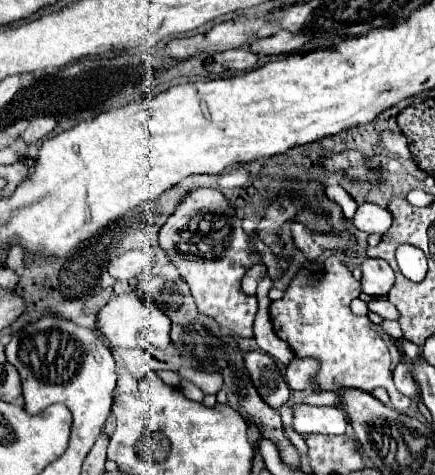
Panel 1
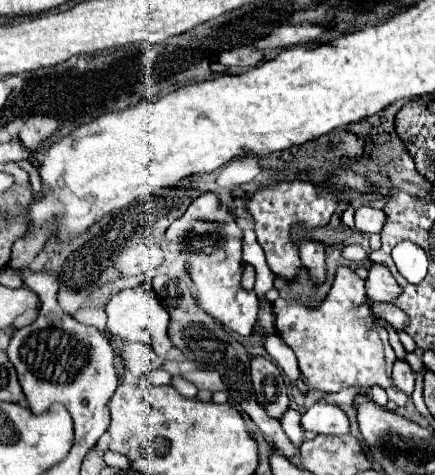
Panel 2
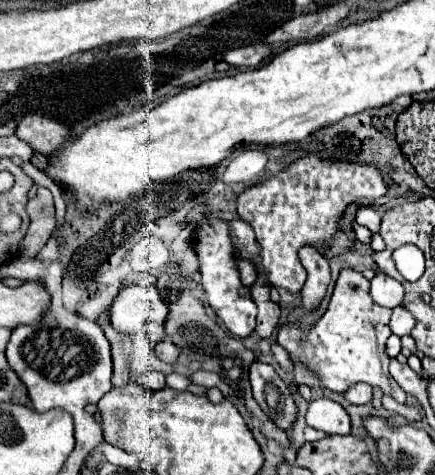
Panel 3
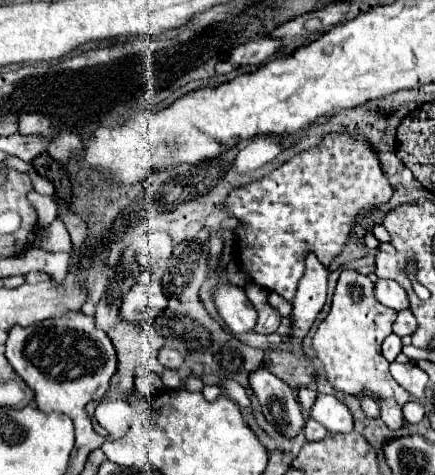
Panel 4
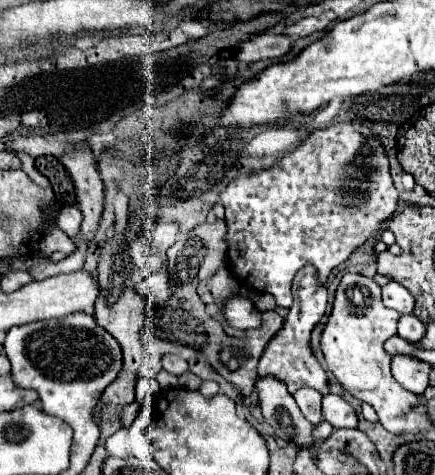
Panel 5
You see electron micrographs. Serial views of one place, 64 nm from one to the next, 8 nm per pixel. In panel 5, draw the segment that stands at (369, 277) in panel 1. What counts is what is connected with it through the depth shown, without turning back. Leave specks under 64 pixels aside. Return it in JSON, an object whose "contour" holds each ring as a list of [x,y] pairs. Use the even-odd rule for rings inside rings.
{"contour":[[[388,282],[382,286],[382,302],[388,308],[398,310],[400,314],[412,314],[412,308],[414,308],[412,294],[398,282]]]}

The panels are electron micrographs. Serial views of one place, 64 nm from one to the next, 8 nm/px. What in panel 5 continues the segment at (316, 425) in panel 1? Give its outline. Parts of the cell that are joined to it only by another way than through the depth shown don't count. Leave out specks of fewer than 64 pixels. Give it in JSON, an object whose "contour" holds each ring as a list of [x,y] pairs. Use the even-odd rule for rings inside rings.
{"contour":[[[326,394],[322,398],[322,418],[326,422],[330,422],[336,430],[338,428],[356,428],[356,424],[358,424],[354,408],[346,400],[342,400],[340,396],[334,396],[334,394]]]}

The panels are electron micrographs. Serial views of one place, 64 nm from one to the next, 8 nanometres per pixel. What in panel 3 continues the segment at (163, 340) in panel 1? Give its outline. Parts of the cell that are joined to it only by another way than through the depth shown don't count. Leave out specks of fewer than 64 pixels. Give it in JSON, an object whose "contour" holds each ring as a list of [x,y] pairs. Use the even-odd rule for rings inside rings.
{"contour":[[[154,284],[122,288],[110,306],[110,324],[128,336],[160,332],[166,316],[168,306],[162,302]]]}

